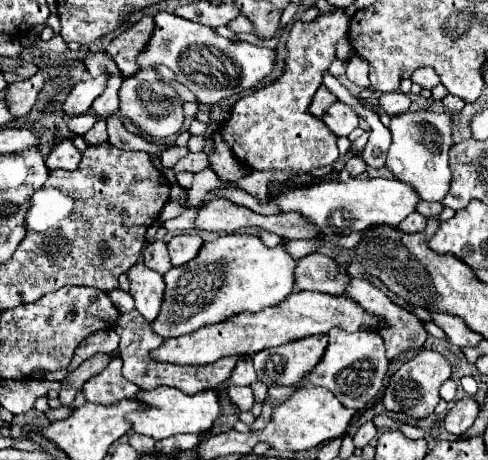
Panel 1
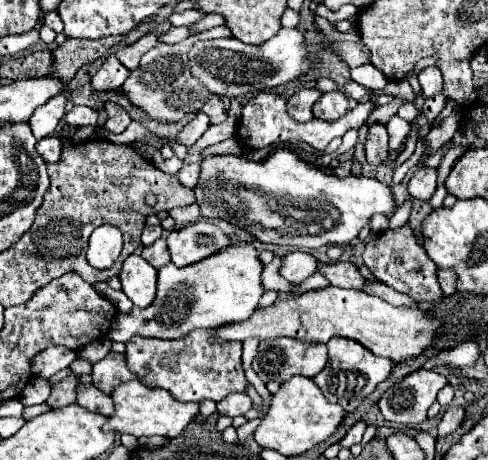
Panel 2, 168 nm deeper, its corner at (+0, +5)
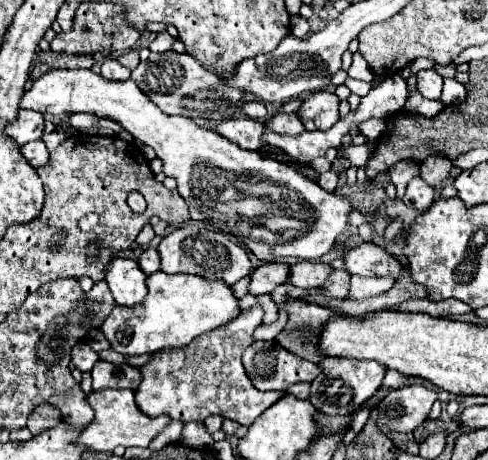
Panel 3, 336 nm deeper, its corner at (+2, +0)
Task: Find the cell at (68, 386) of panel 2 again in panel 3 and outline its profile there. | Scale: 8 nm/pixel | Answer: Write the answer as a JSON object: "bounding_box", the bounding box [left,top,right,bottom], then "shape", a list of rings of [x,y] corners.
{"bounding_box":[28,402,62,434],"shape":[[[44,402],[44,404],[36,406],[34,412],[30,414],[28,428],[32,434],[38,434],[42,430],[48,430],[48,426],[56,426],[60,420],[62,420],[62,412],[56,406]]]}

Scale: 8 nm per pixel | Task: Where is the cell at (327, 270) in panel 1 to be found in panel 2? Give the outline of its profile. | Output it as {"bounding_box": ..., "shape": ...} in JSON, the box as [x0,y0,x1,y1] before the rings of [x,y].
{"bounding_box":[278,251,318,283],"shape":[[[294,251],[294,253],[284,255],[282,265],[278,269],[278,273],[292,283],[302,283],[306,277],[310,277],[316,271],[318,271],[316,257],[304,253],[304,251]]]}

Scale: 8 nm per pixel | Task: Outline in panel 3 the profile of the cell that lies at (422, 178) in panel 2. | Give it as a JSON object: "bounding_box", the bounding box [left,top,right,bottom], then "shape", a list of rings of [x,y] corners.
{"bounding_box":[404,176,436,210],"shape":[[[420,176],[412,178],[408,188],[406,188],[406,194],[404,194],[404,204],[410,206],[410,208],[416,208],[416,210],[428,210],[434,202],[434,194],[436,190],[430,188]]]}

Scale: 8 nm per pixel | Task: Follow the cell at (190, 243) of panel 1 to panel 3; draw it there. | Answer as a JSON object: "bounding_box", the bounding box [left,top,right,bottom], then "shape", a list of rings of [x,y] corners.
{"bounding_box":[158,224,252,286],"shape":[[[186,224],[164,236],[158,244],[158,254],[166,274],[198,274],[204,278],[222,278],[232,286],[252,272],[252,264],[244,248],[232,242],[224,232],[214,232],[198,224]]]}

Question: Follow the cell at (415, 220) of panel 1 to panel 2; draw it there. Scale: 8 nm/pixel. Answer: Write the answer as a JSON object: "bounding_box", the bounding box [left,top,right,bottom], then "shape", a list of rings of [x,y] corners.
{"bounding_box":[362,225,442,303],"shape":[[[408,225],[396,229],[396,231],[384,231],[370,239],[366,243],[366,251],[362,255],[364,265],[372,271],[372,275],[390,285],[392,289],[408,295],[414,301],[436,301],[440,303],[442,291],[436,279],[436,265],[426,257],[426,251],[414,237],[412,229]]]}

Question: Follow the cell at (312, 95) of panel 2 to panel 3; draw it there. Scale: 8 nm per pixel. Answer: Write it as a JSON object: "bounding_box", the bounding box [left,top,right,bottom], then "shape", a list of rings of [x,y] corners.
{"bounding_box":[266,112,304,136],"shape":[[[282,112],[282,114],[276,114],[272,116],[266,126],[278,134],[290,134],[290,136],[296,136],[296,134],[302,134],[304,132],[304,126],[302,126],[302,120],[298,118],[298,114],[290,112]]]}

